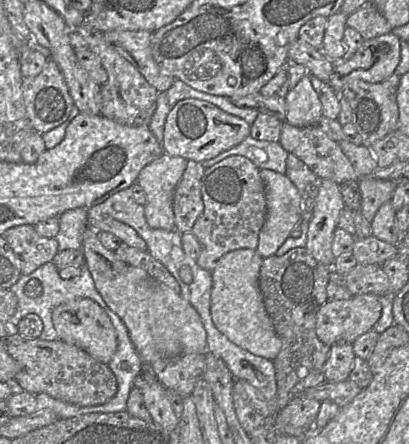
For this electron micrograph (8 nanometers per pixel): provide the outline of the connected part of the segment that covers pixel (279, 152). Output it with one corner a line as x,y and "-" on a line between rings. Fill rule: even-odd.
248,136
238,145
220,153
214,158
202,161
201,164
207,168
233,155
248,158
259,169
269,169
285,174
286,160
289,153
279,142
257,140

